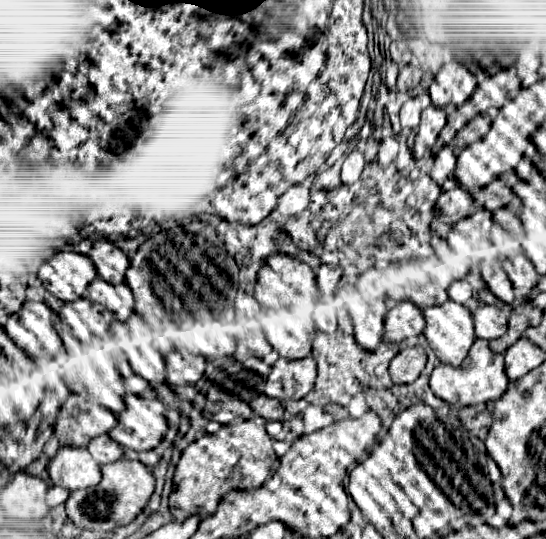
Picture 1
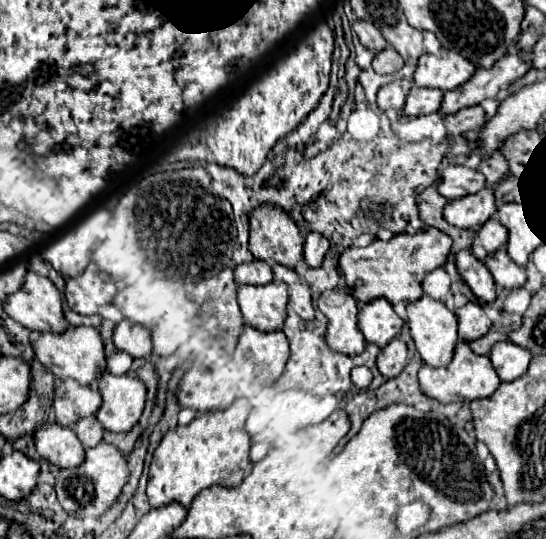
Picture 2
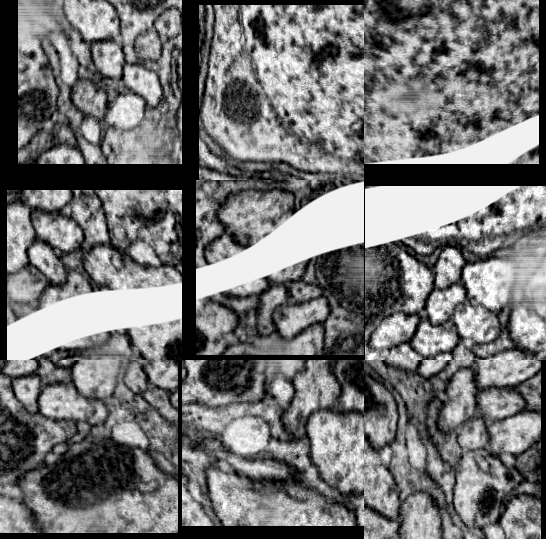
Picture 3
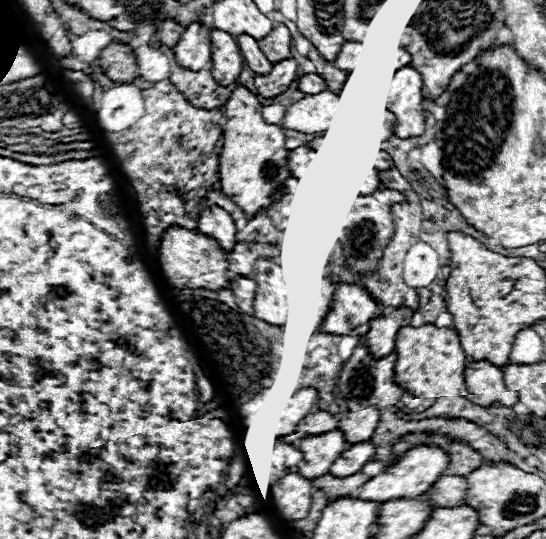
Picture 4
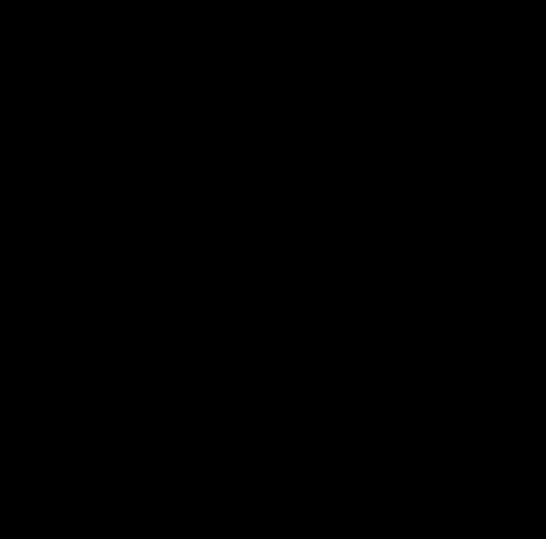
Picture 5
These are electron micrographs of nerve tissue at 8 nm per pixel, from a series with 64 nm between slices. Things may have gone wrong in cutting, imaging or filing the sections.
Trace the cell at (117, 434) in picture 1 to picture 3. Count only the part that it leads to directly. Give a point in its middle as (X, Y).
(460, 405)

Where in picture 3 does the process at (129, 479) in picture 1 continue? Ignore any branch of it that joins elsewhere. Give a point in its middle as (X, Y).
(480, 482)

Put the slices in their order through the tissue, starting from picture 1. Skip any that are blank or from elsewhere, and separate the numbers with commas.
1, 2, 4, 3

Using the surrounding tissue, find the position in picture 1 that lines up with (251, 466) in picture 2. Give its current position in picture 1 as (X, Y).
(276, 462)

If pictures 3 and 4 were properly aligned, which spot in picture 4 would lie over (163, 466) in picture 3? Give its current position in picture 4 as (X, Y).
(459, 203)

